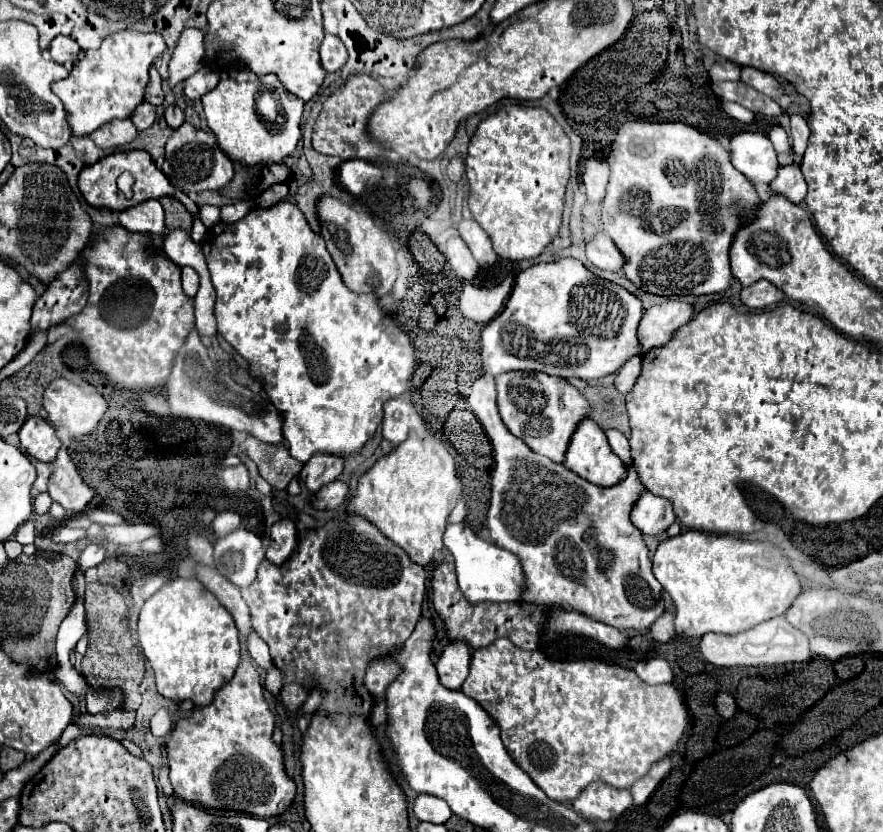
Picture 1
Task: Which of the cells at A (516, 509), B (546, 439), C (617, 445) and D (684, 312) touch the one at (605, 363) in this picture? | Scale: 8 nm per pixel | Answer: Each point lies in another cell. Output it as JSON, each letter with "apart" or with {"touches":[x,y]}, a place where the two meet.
{"A":{"touches":[490,373]},"B":{"touches":[533,370]},"C":"apart","D":{"touches":[638,334]}}

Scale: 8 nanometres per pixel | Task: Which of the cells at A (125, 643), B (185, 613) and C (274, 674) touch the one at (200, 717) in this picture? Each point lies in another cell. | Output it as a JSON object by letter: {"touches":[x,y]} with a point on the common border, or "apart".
{"A":"apart","B":{"touches":[221,687]},"C":{"touches":[262,683]}}

